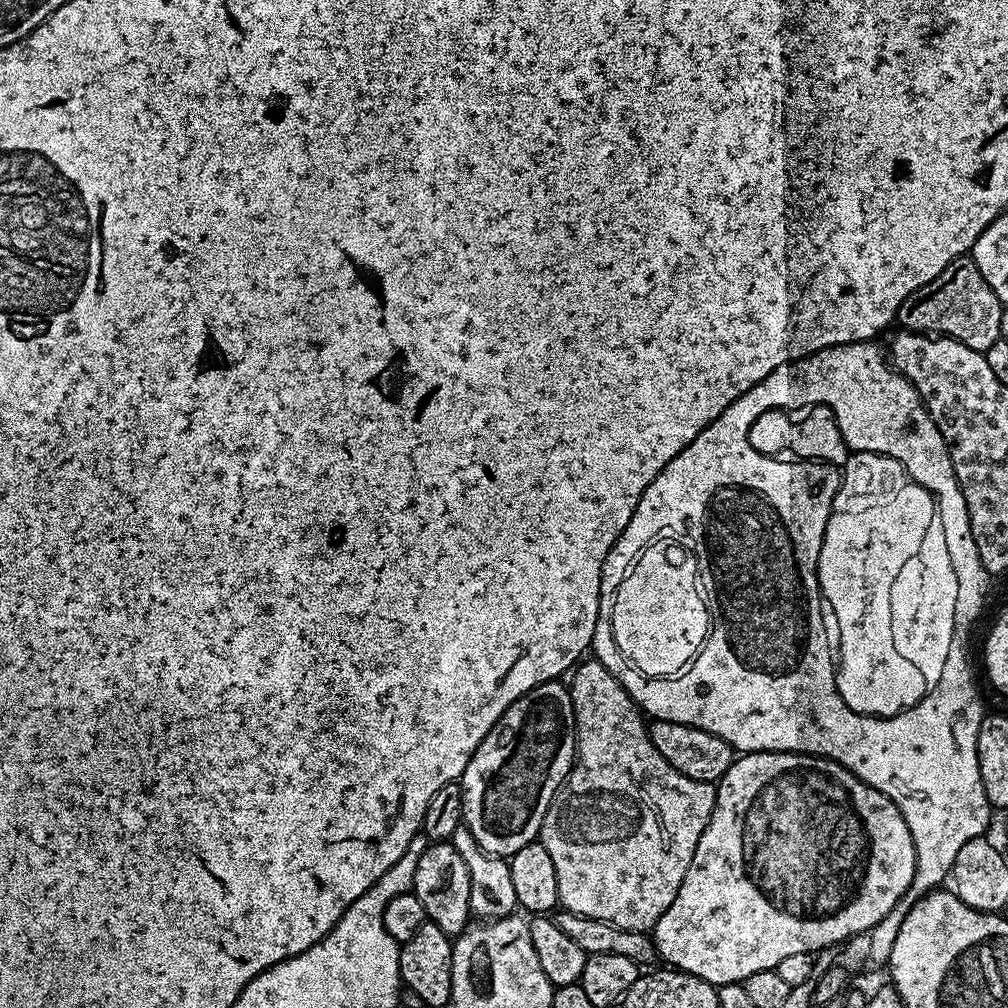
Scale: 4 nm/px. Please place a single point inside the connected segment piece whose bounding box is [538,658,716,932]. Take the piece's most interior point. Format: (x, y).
(622, 830)

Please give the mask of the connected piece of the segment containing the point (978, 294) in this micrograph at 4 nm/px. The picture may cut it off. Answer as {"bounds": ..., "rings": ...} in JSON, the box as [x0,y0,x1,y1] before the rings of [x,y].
{"bounds":[896,254,1005,352],"rings":[[[965,254],[954,258],[954,262],[934,278],[934,282],[914,290],[914,294],[910,294],[910,298],[906,298],[896,311],[896,320],[901,329],[949,336],[962,342],[962,346],[970,346],[970,350],[985,352],[1002,338],[1000,331],[1005,310],[998,294],[986,286],[982,270],[978,270],[971,255]]]}

